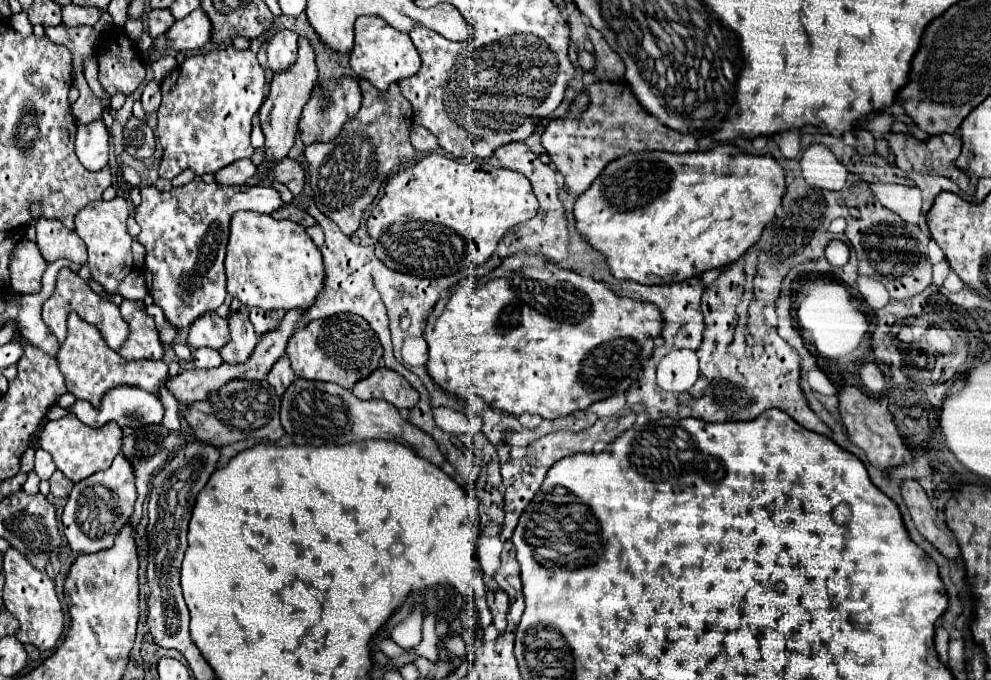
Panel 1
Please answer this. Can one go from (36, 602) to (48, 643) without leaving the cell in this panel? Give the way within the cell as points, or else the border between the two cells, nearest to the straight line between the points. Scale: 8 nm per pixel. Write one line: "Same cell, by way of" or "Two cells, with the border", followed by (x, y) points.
Same cell, by way of (45, 604)

